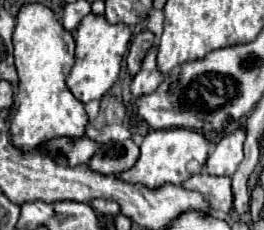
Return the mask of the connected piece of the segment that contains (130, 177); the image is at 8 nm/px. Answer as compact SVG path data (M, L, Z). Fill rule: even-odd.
M172 128L172 130L152 130L146 134L144 142L140 144L140 158L138 162L120 174L120 180L130 184L142 184L150 190L160 188L164 184L182 184L192 174L200 172L208 158L208 140L194 130Z

